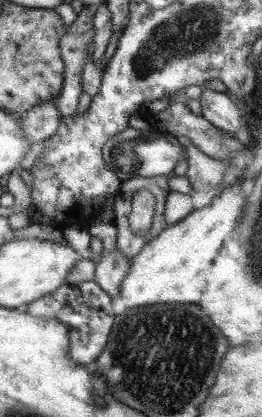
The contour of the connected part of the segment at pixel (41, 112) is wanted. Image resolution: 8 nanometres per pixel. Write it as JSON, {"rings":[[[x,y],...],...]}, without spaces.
{"rings":[[[57,98],[32,108],[27,115],[21,118],[24,138],[28,137],[30,142],[36,143],[50,139],[56,133],[63,118],[59,116],[55,102]]]}

